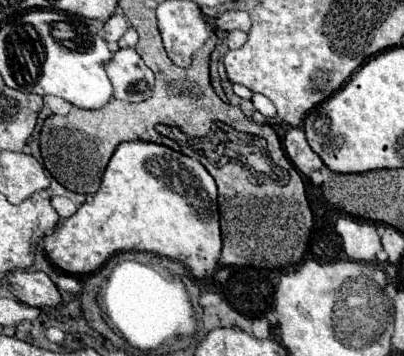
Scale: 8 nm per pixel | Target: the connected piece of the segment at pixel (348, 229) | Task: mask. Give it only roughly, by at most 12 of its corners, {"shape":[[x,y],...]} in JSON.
{"shape":[[338,218],[344,252],[374,262],[382,248],[376,226]]}

